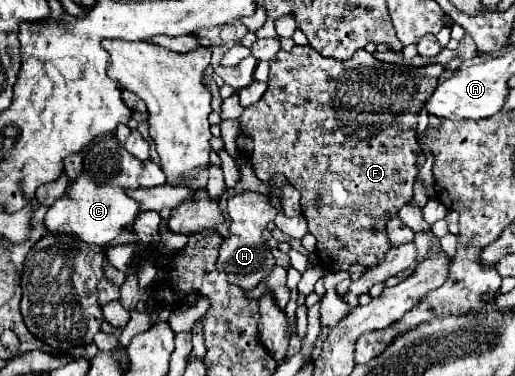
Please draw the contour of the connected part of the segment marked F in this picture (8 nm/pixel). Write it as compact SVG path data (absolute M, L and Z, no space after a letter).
M305 45L305 47L293 47L291 51L279 51L273 59L271 59L271 75L269 75L269 87L265 91L265 95L255 103L245 107L243 115L239 117L239 125L241 131L247 133L253 143L253 155L251 155L251 163L255 169L255 175L261 181L269 181L271 175L275 173L283 173L287 177L287 181L301 193L301 211L303 217L307 219L309 231L317 237L317 257L323 263L325 271L347 271L353 263L361 263L365 267L373 267L379 261L383 261L385 253L391 249L389 239L385 235L385 223L397 215L397 211L413 197L413 183L415 177L421 169L421 165L425 163L423 151L415 139L415 129L417 129L417 115L419 109L423 107L423 103L427 101L427 97L431 97L431 93L437 87L439 75L443 73L441 65L427 65L427 67L403 67L403 65L391 65L391 63L381 63L377 61L371 53L359 49L351 59L347 61L337 61L337 59L329 59L329 57L321 57L313 47Z

